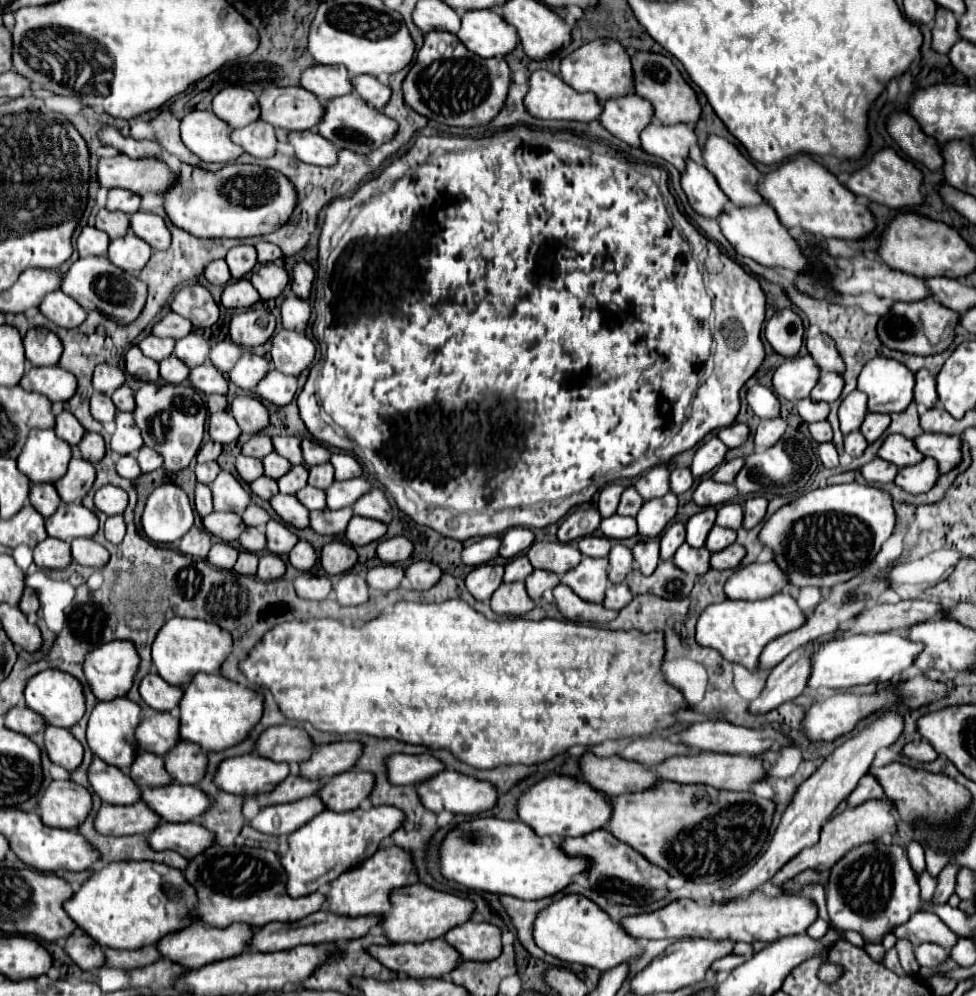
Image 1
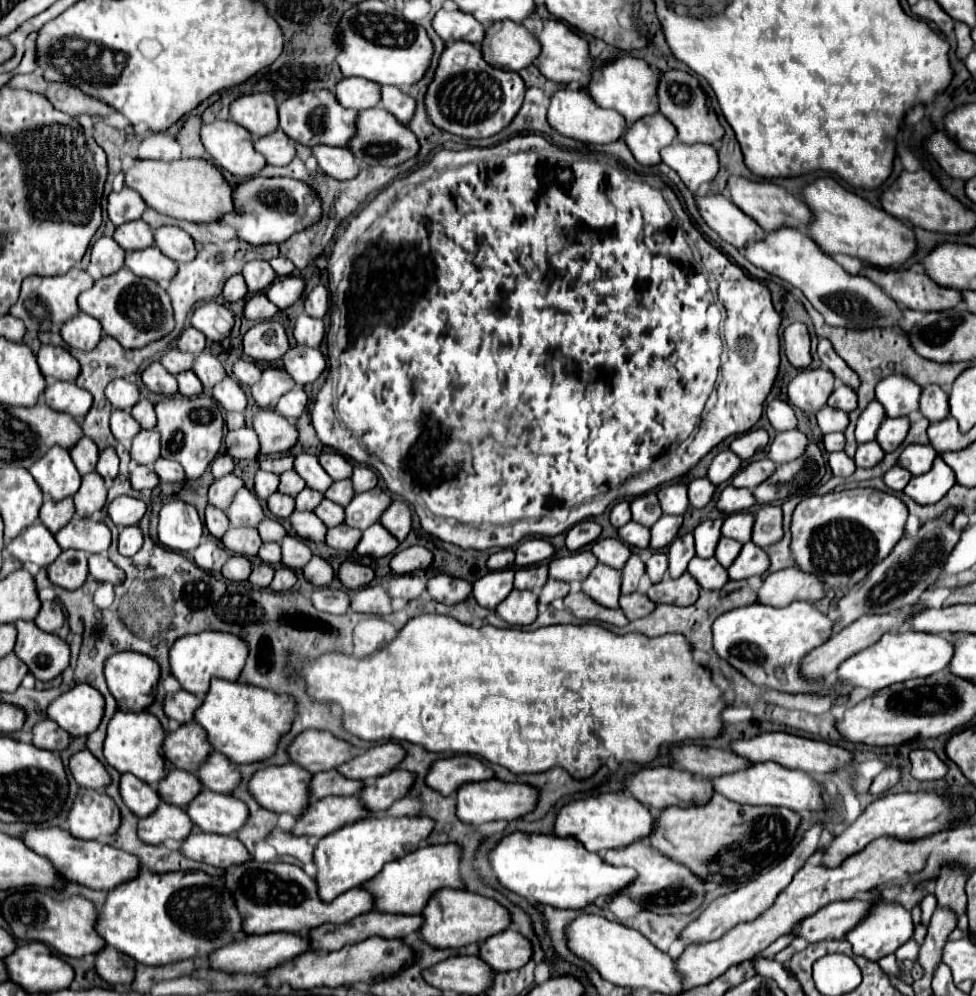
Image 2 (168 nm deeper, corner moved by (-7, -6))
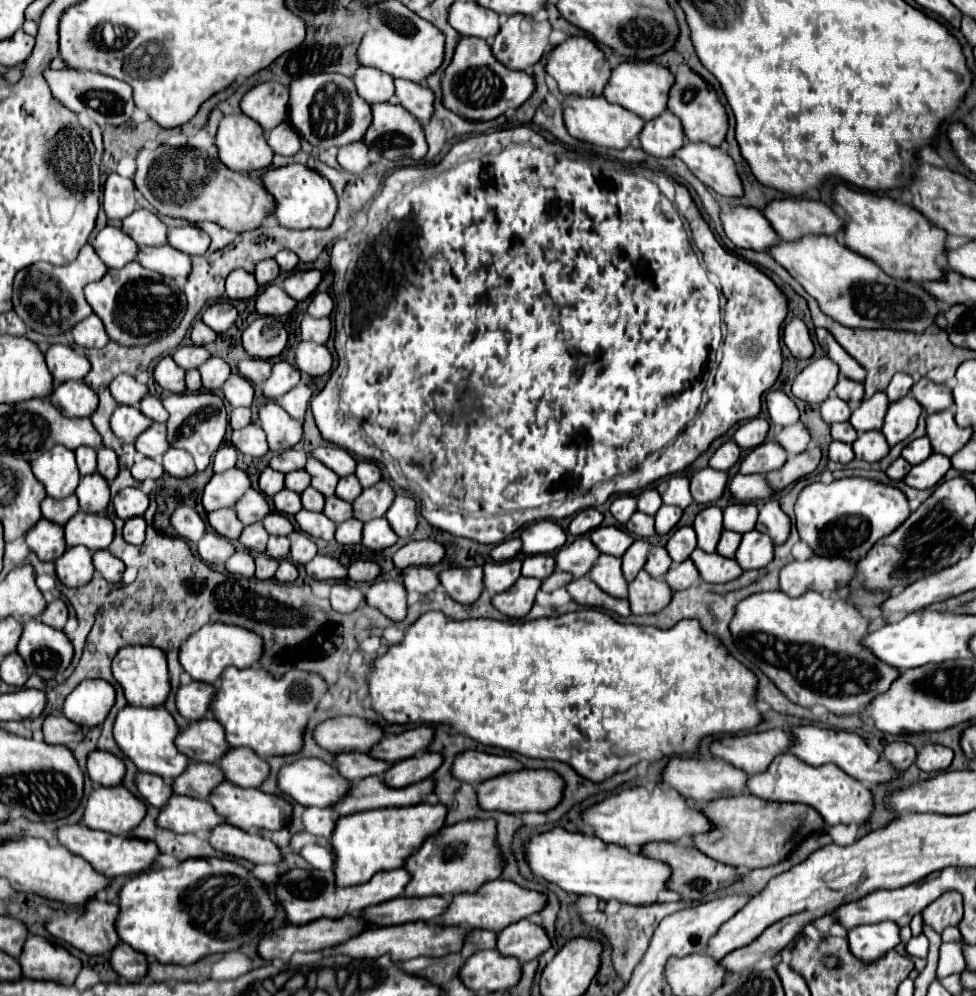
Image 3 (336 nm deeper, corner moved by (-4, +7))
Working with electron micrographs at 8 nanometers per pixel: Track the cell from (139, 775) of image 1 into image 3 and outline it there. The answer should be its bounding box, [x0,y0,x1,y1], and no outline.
[174,764,226,800]

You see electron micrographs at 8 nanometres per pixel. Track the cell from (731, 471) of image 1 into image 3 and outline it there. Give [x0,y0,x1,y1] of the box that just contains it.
[740,442,788,474]

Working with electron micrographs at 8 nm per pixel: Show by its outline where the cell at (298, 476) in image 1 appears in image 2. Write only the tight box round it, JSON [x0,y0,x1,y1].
[295,487,323,511]

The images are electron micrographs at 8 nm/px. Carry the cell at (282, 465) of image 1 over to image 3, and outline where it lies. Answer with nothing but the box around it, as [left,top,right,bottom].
[286,470,310,494]

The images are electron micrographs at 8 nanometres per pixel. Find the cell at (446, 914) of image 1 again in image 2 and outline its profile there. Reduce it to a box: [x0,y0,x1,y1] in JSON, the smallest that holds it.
[421,887,511,949]

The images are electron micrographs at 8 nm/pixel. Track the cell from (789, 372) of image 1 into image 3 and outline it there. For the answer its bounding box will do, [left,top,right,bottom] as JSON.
[792,356,838,404]

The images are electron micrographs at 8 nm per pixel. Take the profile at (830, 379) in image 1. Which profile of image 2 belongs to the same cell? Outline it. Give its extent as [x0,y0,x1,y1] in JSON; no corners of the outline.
[827,385,857,413]

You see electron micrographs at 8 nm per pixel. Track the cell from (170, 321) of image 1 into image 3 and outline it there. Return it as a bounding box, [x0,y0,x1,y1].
[190,320,216,346]

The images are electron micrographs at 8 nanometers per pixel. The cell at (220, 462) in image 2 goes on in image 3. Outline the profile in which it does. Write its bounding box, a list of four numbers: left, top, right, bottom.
[214,446,236,472]

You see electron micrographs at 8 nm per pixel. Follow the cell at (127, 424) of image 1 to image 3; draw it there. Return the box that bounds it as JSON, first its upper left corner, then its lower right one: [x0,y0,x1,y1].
[136,422,170,460]

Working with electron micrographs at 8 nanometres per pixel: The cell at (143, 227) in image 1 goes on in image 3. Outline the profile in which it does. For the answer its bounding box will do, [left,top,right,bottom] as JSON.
[168,226,210,256]

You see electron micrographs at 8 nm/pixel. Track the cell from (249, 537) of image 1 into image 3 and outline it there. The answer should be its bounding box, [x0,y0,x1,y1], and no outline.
[266,536,290,560]

